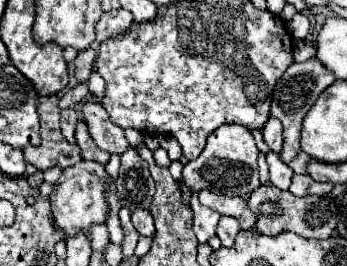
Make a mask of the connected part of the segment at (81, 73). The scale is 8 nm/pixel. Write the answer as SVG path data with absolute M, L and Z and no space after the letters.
M86 49L86 51L80 51L74 65L76 65L76 81L78 83L86 83L88 81L88 75L92 71L92 61L96 59L96 51L94 49Z

